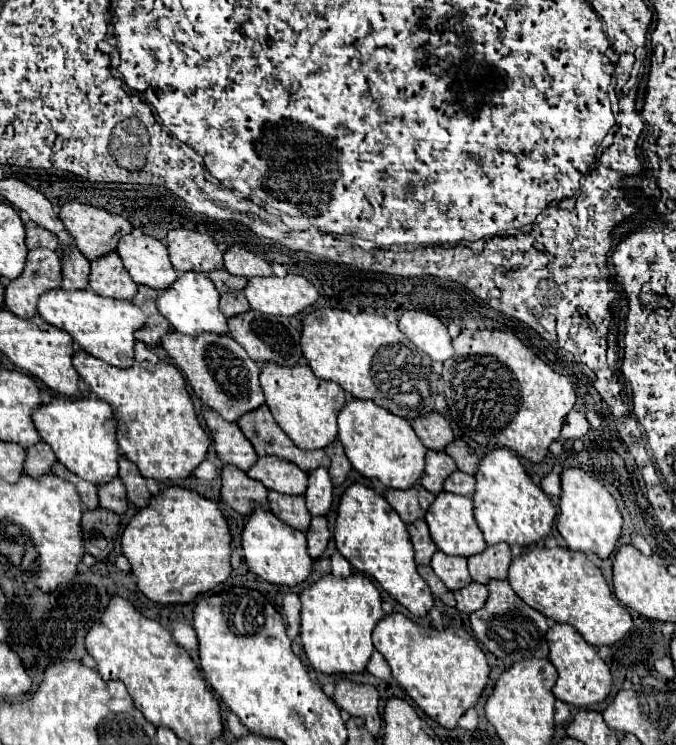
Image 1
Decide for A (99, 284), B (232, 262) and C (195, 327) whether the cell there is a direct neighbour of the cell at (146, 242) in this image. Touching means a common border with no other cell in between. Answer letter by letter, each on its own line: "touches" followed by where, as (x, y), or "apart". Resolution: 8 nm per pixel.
A: touches (126, 269)
B: apart
C: touches (171, 284)

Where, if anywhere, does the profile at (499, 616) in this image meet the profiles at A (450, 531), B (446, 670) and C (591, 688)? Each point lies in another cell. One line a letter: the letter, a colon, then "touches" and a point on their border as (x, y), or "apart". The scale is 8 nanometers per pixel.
A: apart
B: touches (480, 644)
C: touches (546, 640)

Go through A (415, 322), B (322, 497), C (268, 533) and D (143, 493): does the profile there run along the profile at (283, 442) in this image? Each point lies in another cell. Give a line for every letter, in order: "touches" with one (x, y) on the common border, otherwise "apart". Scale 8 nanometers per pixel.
A: apart
B: touches (318, 467)
C: apart
D: apart

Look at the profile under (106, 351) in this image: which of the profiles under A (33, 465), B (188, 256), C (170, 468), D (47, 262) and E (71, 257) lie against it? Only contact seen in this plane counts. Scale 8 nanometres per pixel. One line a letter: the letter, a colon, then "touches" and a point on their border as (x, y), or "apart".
A: apart
B: apart
C: touches (104, 360)
D: touches (42, 294)
E: touches (75, 290)

